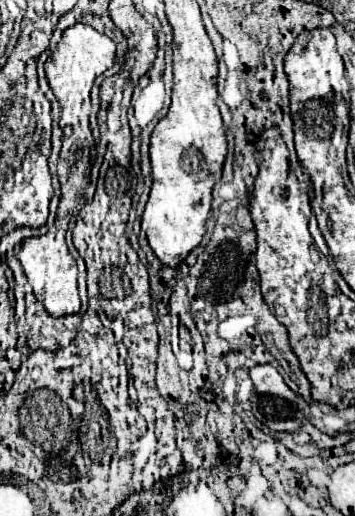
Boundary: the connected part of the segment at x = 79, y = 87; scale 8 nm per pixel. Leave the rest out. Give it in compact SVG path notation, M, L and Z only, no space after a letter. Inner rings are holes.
M76 23L68 27L62 33L62 39L58 43L58 49L52 53L48 59L46 67L46 77L50 89L54 91L60 107L62 107L62 117L60 117L60 127L70 129L64 131L62 137L62 151L64 157L76 157L76 153L88 153L92 147L94 139L88 127L88 117L90 117L90 89L94 85L94 79L102 75L102 71L110 69L116 61L116 45L110 37L104 33L96 31L92 25Z

